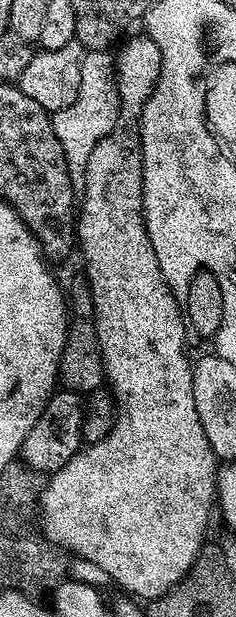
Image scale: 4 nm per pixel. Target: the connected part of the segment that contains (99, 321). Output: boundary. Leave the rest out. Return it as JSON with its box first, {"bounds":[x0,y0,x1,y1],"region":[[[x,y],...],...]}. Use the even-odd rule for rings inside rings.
{"bounds":[37,33,217,601],"region":[[[139,33],[135,35],[132,39],[124,38],[122,42],[118,44],[119,52],[114,52],[114,65],[115,65],[115,81],[119,89],[119,116],[116,119],[114,129],[108,133],[107,136],[100,139],[97,145],[93,148],[93,153],[89,156],[88,164],[85,168],[84,175],[84,185],[81,190],[81,202],[77,207],[77,247],[78,250],[83,250],[83,263],[87,266],[87,272],[85,272],[85,278],[91,287],[91,296],[93,297],[93,309],[95,310],[95,328],[97,329],[97,341],[99,342],[99,349],[101,351],[101,357],[103,358],[103,374],[105,376],[106,386],[109,388],[111,398],[113,400],[113,407],[117,414],[114,416],[113,422],[111,424],[111,429],[107,436],[103,440],[99,440],[96,443],[84,446],[78,453],[76,453],[73,458],[61,468],[61,470],[54,472],[50,476],[51,479],[48,483],[45,483],[41,489],[41,496],[37,505],[38,518],[41,526],[41,532],[44,537],[54,544],[55,547],[59,549],[64,549],[66,552],[73,551],[75,554],[80,555],[87,563],[92,563],[95,567],[100,567],[113,582],[119,587],[124,587],[126,594],[131,597],[138,597],[143,601],[150,601],[156,599],[159,595],[164,595],[169,588],[175,587],[180,583],[185,576],[187,576],[187,570],[195,563],[196,559],[200,558],[201,552],[205,546],[205,540],[203,540],[203,534],[207,531],[207,522],[211,519],[211,507],[213,511],[213,504],[217,499],[217,460],[213,449],[209,449],[209,437],[205,437],[205,429],[201,425],[201,417],[197,417],[197,405],[193,401],[193,381],[191,380],[191,368],[193,366],[192,360],[189,358],[187,360],[187,351],[183,348],[183,331],[185,333],[185,318],[184,312],[181,310],[180,300],[177,298],[176,292],[171,290],[171,286],[165,281],[165,277],[161,273],[159,268],[159,262],[157,257],[153,253],[153,243],[147,232],[147,227],[143,223],[143,139],[139,135],[139,124],[143,118],[143,106],[146,105],[147,99],[153,93],[153,89],[157,85],[159,80],[159,74],[161,73],[161,49],[157,49],[157,45],[146,35],[146,33]]]}

